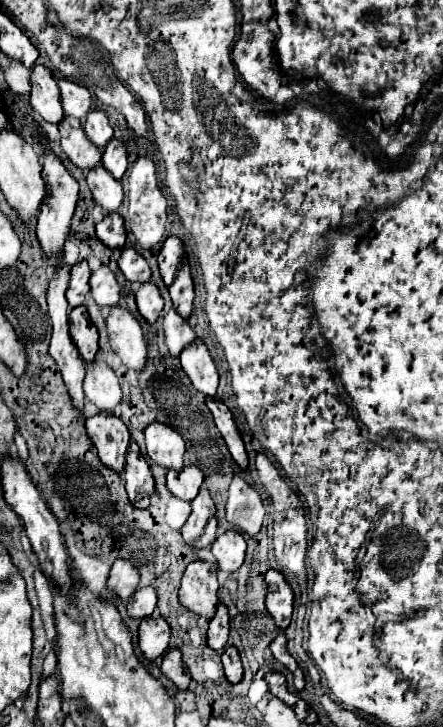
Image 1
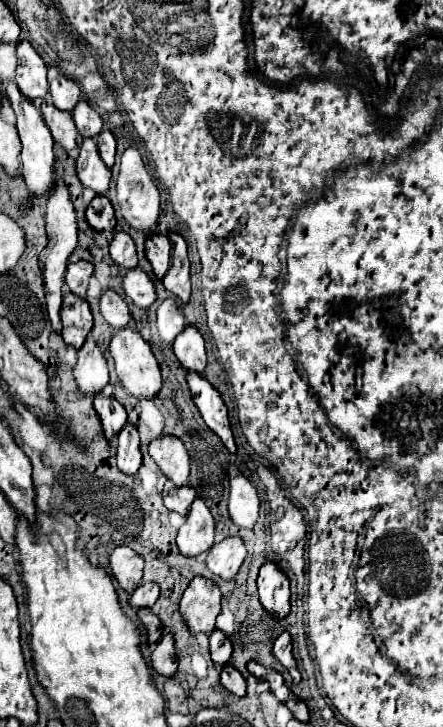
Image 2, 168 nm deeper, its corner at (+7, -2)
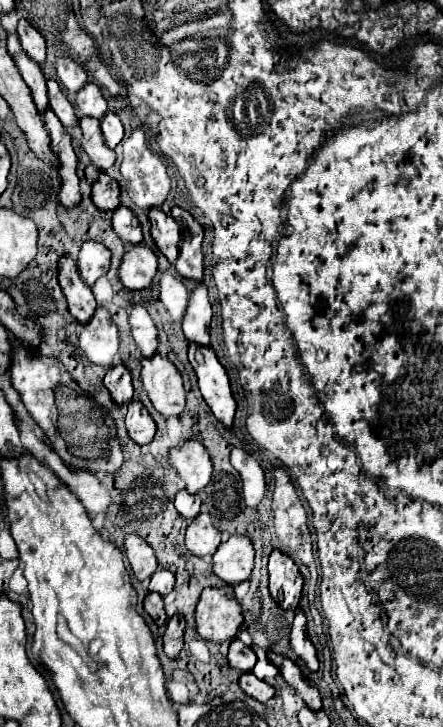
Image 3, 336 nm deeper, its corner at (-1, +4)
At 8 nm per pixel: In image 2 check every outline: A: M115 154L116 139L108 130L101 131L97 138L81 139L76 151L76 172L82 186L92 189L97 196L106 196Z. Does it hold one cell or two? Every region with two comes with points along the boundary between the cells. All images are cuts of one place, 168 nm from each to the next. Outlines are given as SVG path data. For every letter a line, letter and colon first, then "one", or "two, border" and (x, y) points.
A: two, border (96, 138), (98, 155), (110, 168)

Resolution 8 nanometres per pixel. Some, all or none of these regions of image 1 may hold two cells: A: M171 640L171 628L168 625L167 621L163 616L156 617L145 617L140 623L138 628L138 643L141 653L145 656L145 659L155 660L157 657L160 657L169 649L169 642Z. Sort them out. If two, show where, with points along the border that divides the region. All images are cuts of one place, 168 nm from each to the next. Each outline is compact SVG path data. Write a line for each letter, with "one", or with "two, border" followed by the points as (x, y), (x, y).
A: one

